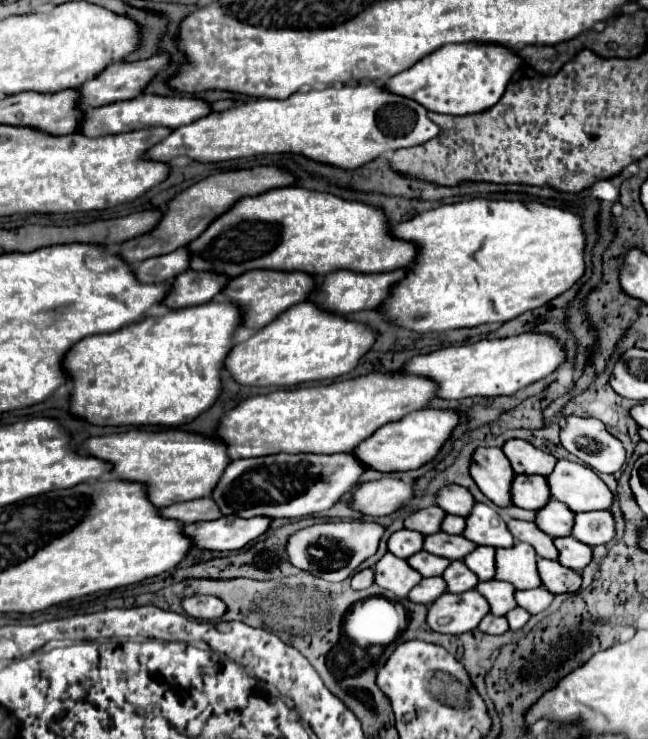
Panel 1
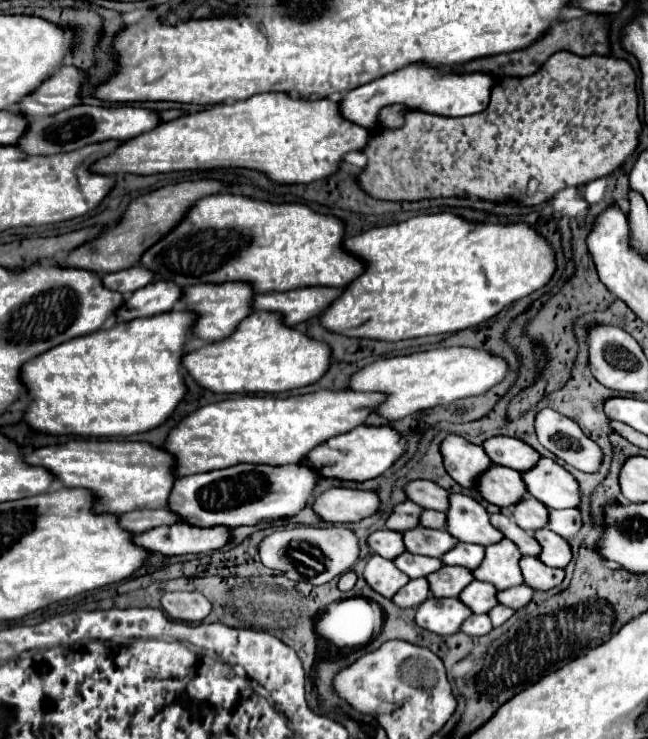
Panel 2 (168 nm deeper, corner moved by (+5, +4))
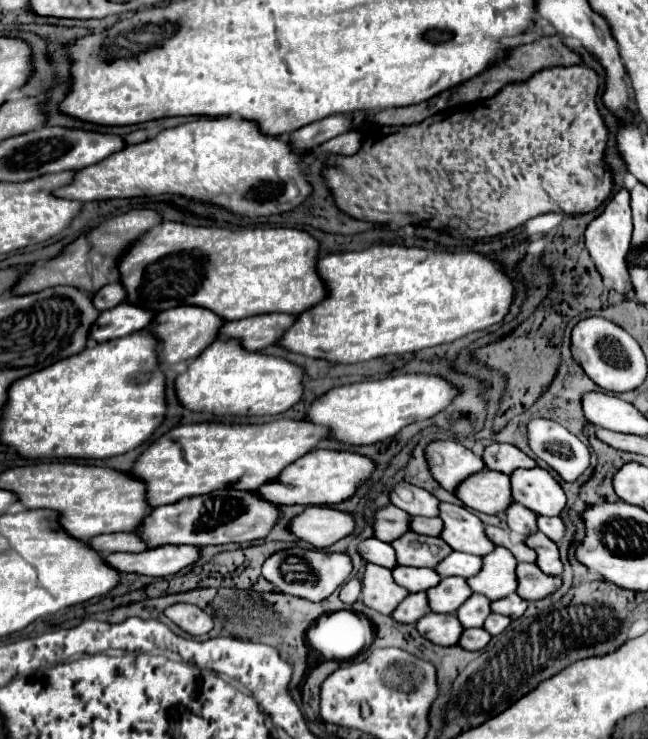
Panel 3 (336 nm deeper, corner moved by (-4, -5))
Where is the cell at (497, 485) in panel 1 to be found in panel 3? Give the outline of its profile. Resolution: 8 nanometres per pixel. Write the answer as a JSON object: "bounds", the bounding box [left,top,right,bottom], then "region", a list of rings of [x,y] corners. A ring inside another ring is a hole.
{"bounds":[428,440,484,492],"region":[[[434,440],[428,444],[428,452],[438,452],[442,456],[442,464],[430,466],[430,474],[448,492],[456,490],[464,478],[484,468],[480,456],[452,440]]]}

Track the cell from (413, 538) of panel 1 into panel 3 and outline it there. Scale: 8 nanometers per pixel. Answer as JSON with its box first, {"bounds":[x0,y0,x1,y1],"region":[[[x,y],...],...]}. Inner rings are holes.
{"bounds":[358,538,394,568],"region":[[[368,538],[358,544],[358,554],[372,564],[384,566],[384,568],[394,568],[394,548],[386,542],[378,542],[376,538]]]}

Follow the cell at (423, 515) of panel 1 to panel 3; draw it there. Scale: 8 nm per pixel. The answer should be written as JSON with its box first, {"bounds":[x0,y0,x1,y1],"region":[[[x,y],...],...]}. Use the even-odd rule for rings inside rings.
{"bounds":[374,506,408,542],"region":[[[384,506],[374,514],[374,536],[382,542],[394,542],[406,532],[408,514],[396,506]]]}

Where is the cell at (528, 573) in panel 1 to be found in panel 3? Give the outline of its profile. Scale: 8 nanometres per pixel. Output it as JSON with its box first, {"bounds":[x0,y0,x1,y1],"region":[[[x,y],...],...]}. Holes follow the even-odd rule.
{"bounds":[468,548,516,600],"region":[[[494,548],[490,554],[482,558],[482,568],[478,574],[468,578],[468,586],[490,600],[504,598],[506,594],[516,592],[516,560],[512,558],[510,550],[506,548]]]}

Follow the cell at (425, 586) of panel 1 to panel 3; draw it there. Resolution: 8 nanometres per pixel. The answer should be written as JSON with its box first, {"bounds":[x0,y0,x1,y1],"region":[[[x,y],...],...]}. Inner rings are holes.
{"bounds":[392,592,428,624],"region":[[[426,592],[418,594],[408,594],[392,612],[392,618],[400,624],[416,624],[424,614],[428,614],[428,602],[426,602]]]}

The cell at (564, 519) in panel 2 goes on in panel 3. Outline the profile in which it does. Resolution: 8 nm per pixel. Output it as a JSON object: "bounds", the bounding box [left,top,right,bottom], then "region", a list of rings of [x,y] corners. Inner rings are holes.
{"bounds":[536,516,564,542],"region":[[[538,516],[536,520],[538,520],[538,530],[540,530],[542,534],[546,534],[550,540],[558,542],[558,540],[564,536],[564,522],[562,522],[558,516],[554,516],[554,518]]]}

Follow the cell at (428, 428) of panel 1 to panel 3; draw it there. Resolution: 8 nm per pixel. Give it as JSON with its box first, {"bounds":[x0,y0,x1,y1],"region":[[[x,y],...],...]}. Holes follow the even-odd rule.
{"bounds":[258,450,372,506],"region":[[[314,450],[298,458],[282,470],[282,474],[274,482],[266,482],[258,488],[258,496],[274,506],[330,506],[342,500],[348,500],[356,488],[372,474],[372,460],[352,454],[352,452],[334,452],[334,450]]]}

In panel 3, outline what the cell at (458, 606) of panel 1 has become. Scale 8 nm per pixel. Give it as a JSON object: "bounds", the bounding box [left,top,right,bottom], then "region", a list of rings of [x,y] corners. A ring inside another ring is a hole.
{"bounds":[416,612,462,646],"region":[[[428,612],[416,622],[416,630],[438,646],[454,646],[462,634],[462,624],[454,618],[454,614],[434,614]]]}

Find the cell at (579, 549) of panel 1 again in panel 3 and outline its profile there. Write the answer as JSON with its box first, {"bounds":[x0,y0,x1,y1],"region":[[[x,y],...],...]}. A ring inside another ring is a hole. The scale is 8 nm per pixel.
{"bounds":[526,532,562,576],"region":[[[534,532],[534,534],[526,536],[526,546],[530,546],[538,554],[536,564],[544,574],[550,574],[550,576],[562,574],[562,562],[560,562],[558,548],[542,532]]]}

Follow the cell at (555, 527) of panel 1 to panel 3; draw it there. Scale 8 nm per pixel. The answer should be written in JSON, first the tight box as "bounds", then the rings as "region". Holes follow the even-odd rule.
{"bounds":[506,504,538,536],"region":[[[510,504],[506,508],[506,524],[512,532],[518,532],[522,536],[534,534],[538,530],[536,514],[532,510],[526,510],[524,506],[518,506],[518,504]]]}

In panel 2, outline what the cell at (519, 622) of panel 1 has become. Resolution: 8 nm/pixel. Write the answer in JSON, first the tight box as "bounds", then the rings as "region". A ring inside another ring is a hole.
{"bounds":[489,605,515,627],"region":[[[497,605],[497,607],[493,607],[493,609],[489,611],[489,617],[491,617],[491,621],[493,621],[493,627],[503,625],[513,613],[515,613],[515,611],[513,611],[511,607],[505,607],[505,605]]]}

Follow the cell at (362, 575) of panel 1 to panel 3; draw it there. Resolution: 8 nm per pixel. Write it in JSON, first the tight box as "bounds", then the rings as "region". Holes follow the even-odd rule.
{"bounds":[340,578,362,604],"region":[[[350,578],[350,580],[342,586],[342,590],[340,590],[340,600],[342,600],[344,604],[354,604],[354,602],[360,598],[360,588],[362,588],[360,580]]]}

